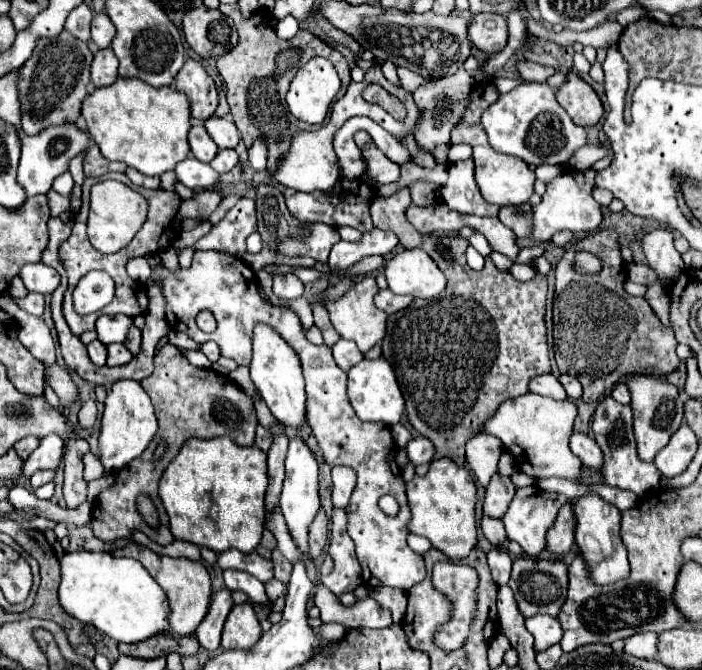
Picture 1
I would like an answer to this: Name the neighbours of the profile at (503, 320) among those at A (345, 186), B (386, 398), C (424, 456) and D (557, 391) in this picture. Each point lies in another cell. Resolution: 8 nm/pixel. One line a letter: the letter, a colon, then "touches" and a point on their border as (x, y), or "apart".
A: touches (370, 212)
B: touches (398, 383)
C: touches (432, 444)
D: touches (534, 377)

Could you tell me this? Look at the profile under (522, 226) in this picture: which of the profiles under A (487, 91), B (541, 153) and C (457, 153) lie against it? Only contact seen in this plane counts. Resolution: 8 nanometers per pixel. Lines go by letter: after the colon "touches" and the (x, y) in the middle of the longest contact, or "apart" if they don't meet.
A: touches (513, 206)
B: apart
C: apart

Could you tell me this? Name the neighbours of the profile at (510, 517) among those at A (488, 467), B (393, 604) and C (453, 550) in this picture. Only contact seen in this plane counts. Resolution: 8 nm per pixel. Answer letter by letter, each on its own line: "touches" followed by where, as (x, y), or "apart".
A: apart
B: apart
C: apart

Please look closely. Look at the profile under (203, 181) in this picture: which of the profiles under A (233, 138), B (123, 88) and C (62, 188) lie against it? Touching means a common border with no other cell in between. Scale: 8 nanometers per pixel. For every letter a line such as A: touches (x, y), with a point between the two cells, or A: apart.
A: apart
B: touches (180, 161)
C: apart

